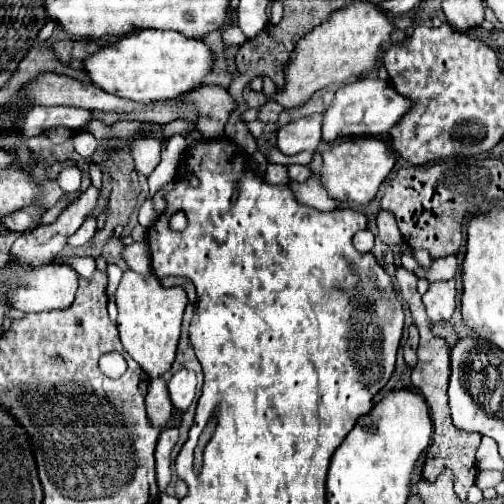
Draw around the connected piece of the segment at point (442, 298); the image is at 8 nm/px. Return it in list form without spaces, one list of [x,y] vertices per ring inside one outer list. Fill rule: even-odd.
[[[455,280],[433,282],[429,290],[423,294],[423,304],[427,308],[427,316],[433,324],[449,320],[455,312],[455,298],[457,298],[457,284]]]

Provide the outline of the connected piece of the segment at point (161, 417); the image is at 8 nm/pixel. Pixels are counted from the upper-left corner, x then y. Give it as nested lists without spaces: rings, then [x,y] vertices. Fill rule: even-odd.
[[[163,378],[151,380],[145,404],[147,404],[147,416],[151,420],[151,426],[157,426],[157,428],[165,430],[167,424],[169,424],[169,420],[171,420],[173,404],[169,402],[167,384],[163,382]]]

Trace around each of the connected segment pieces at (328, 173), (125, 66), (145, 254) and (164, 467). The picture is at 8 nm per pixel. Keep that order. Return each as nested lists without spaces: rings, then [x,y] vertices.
[[[351,138],[323,152],[321,176],[327,192],[341,202],[369,204],[395,166],[395,152],[381,138]]]
[[[141,30],[93,56],[87,56],[85,70],[93,84],[105,92],[147,104],[177,98],[179,94],[201,86],[205,76],[211,74],[213,62],[213,50],[203,40],[187,38],[173,30]]]
[[[135,242],[133,246],[125,246],[121,250],[123,260],[127,262],[127,266],[139,274],[149,274],[151,266],[149,266],[149,250],[145,242]]]
[[[173,426],[167,432],[161,432],[157,448],[155,448],[155,464],[157,464],[157,486],[159,492],[165,492],[165,486],[171,480],[171,450],[179,438],[179,430]]]

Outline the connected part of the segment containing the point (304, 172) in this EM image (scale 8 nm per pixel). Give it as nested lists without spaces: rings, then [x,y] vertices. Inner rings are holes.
[[[299,164],[289,166],[289,178],[295,182],[305,182],[309,178],[309,174],[311,174],[309,166],[299,166]]]

